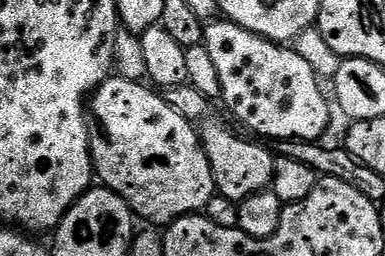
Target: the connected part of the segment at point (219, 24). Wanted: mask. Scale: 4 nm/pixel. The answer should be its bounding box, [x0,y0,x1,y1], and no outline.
[203,19,331,143]

